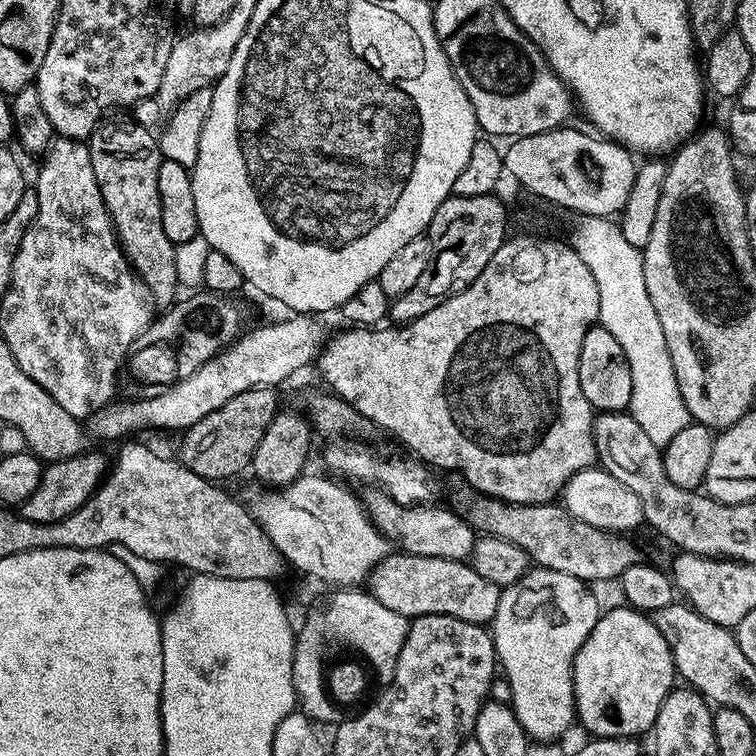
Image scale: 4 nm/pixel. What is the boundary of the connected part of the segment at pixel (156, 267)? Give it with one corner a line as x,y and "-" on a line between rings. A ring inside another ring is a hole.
111,119
97,124
86,141
90,166
94,166
94,178
98,178
102,202
106,202
116,237
133,272
152,295
153,305
168,306
177,299
178,285
174,274
176,245
166,238
166,230
162,230
162,206
158,198
160,145
157,137
151,136
142,125
132,120

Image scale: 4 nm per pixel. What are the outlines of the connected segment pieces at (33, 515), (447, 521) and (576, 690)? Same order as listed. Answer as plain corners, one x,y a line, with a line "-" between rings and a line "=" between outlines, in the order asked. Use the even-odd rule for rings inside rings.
91,450
79,452
76,456
65,460
45,463
40,474
38,490
34,490
34,494
30,494
30,498
26,498
23,504
19,505
19,515
25,516
35,524
62,522
94,495
96,489
103,484
109,468
109,457
107,460
102,453
91,452
=
365,487
362,503
374,526
388,537
393,545
401,544
403,551
410,556
429,556
430,558
450,558
467,561
472,555
472,547
477,533
472,527
452,511
451,507
439,508
436,502
427,504
399,504
394,502
380,488
=
625,606
623,608
612,609
601,615
594,628
590,630
589,636
582,642
582,646
573,660
572,678
573,698
576,700
575,719
578,721
579,726
581,724
586,731
592,732
588,734
596,738
618,738
622,740
625,738
640,738
643,732
648,734
655,729
658,710
662,706
664,699
668,696
668,693
672,691
674,685
677,683
678,675
674,658
672,657
672,647
668,644
666,638
659,632
658,626
655,624
654,620
643,612
638,612
634,608

